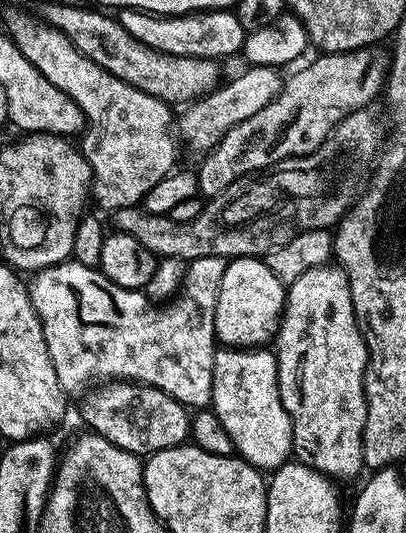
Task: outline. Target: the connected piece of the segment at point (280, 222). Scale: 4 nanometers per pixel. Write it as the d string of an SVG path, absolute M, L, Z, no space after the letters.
M364 108L342 118L317 149L300 158L286 158L280 165L246 174L233 184L203 202L203 211L193 220L173 220L166 214L151 214L138 205L114 211L113 218L118 233L133 236L149 253L159 258L181 258L190 264L205 256L217 256L224 260L232 258L258 258L272 254L277 248L289 244L298 234L307 230L325 230L334 227L346 218L351 207L362 196L373 177L373 167L384 149L383 122L374 114L374 109Z

